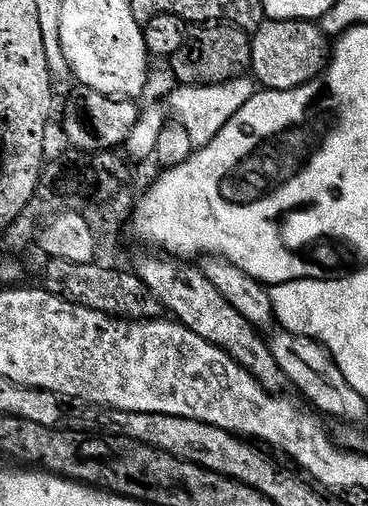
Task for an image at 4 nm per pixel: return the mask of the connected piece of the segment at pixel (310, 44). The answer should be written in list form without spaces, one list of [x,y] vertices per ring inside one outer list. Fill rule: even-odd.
[[[277,18],[264,23],[263,27],[260,25],[254,31],[249,63],[249,70],[263,81],[260,83],[264,87],[275,88],[280,84],[294,83],[306,75],[303,74],[306,70],[314,71],[324,61],[329,50],[329,42],[314,21],[301,18]]]

